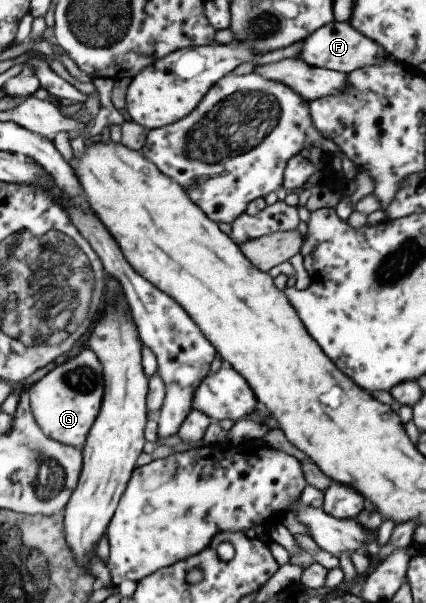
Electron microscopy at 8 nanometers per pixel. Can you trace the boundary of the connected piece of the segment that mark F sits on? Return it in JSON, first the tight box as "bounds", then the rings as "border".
{"bounds":[297,22,391,75],"border":[[[329,22],[302,41],[297,58],[313,67],[330,69],[349,75],[357,68],[373,67],[373,64],[385,64],[391,57],[373,40],[365,38],[353,26],[345,22]]]}

